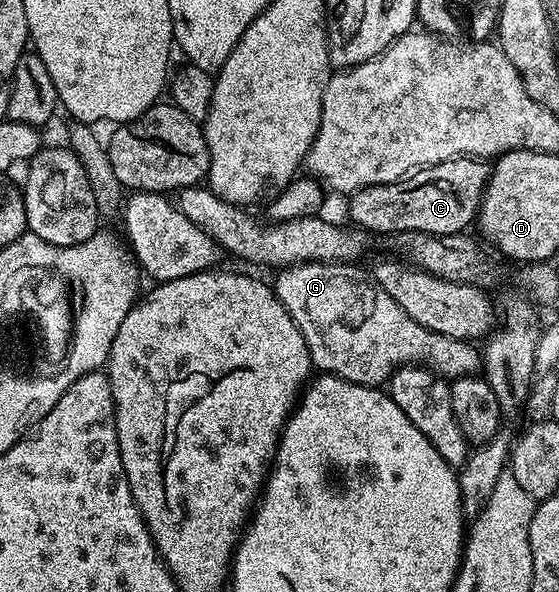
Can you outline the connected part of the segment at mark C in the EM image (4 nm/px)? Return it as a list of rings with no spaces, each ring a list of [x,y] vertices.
[[[472,157],[448,159],[434,167],[423,167],[398,179],[395,183],[384,183],[374,187],[365,187],[348,196],[350,224],[356,225],[366,233],[378,231],[381,235],[393,237],[398,232],[414,231],[429,236],[459,235],[468,232],[474,226],[477,213],[481,209],[481,198],[485,186],[489,183],[491,167],[488,162]]]

